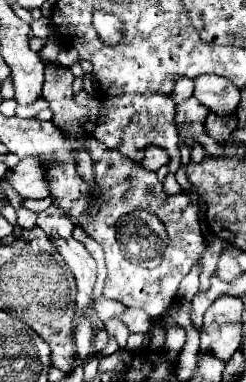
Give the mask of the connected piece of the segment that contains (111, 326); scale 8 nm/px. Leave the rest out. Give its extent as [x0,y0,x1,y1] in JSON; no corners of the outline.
[105,316,129,348]

